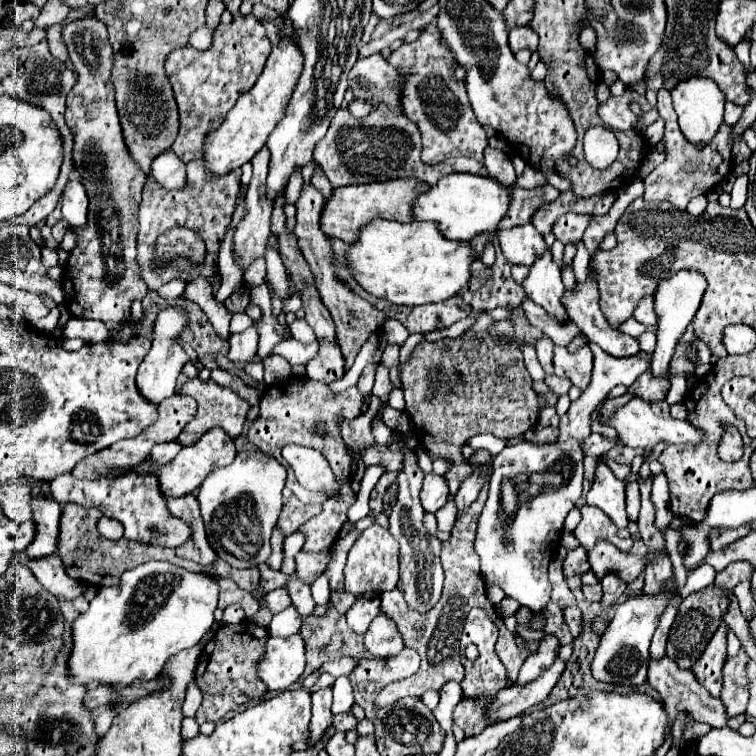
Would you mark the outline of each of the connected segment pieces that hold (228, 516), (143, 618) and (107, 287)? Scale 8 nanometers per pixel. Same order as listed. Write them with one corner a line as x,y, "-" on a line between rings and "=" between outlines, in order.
260,449
240,451
234,463
222,469
214,469
214,473
206,477
206,481
200,485
198,501
206,525
208,543
220,559
238,569
246,569
250,565
258,567
268,561
272,553
270,533
284,505
284,481
286,467
=
148,561
126,571
120,577
120,585
100,587
96,597
90,601
88,611
78,615
74,621
74,649
68,663
70,675
78,683
90,685
92,681
102,681
114,687
126,687
136,679
156,679
170,657
198,645
204,633
212,627
218,593
220,585
214,575
186,571
184,567
178,567
170,561
=
96,17
66,23
62,27
62,41
78,71
78,81
66,101
66,123
74,133
74,165
90,197
88,225
76,231
78,245
70,251
62,277
66,293
64,305
74,317
98,319
104,321
108,329
118,329
128,321
132,301
144,299
148,293
136,261
138,205
148,177
130,159
124,145
110,81
114,59
106,25

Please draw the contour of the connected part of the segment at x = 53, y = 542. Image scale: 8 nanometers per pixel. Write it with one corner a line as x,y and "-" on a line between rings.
33,493
31,501
33,521
35,523
36,537
20,555
20,561
34,561
34,557
48,557
50,553
58,551
58,527
60,527
60,503
46,501
46,498

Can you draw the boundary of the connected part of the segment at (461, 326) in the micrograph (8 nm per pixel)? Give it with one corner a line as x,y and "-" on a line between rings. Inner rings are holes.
472,311
467,317
463,318
461,321
458,321
449,327
445,327
444,329
424,334
423,340
427,342
434,342
440,339
444,339
446,337
460,337
464,333
466,333
468,329
472,328
480,313
481,311

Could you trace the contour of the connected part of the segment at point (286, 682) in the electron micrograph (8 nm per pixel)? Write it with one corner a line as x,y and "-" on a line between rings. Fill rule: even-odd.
296,633
292,637
268,637
266,657
258,665
258,675
270,691
284,691
300,679
306,667
304,639

